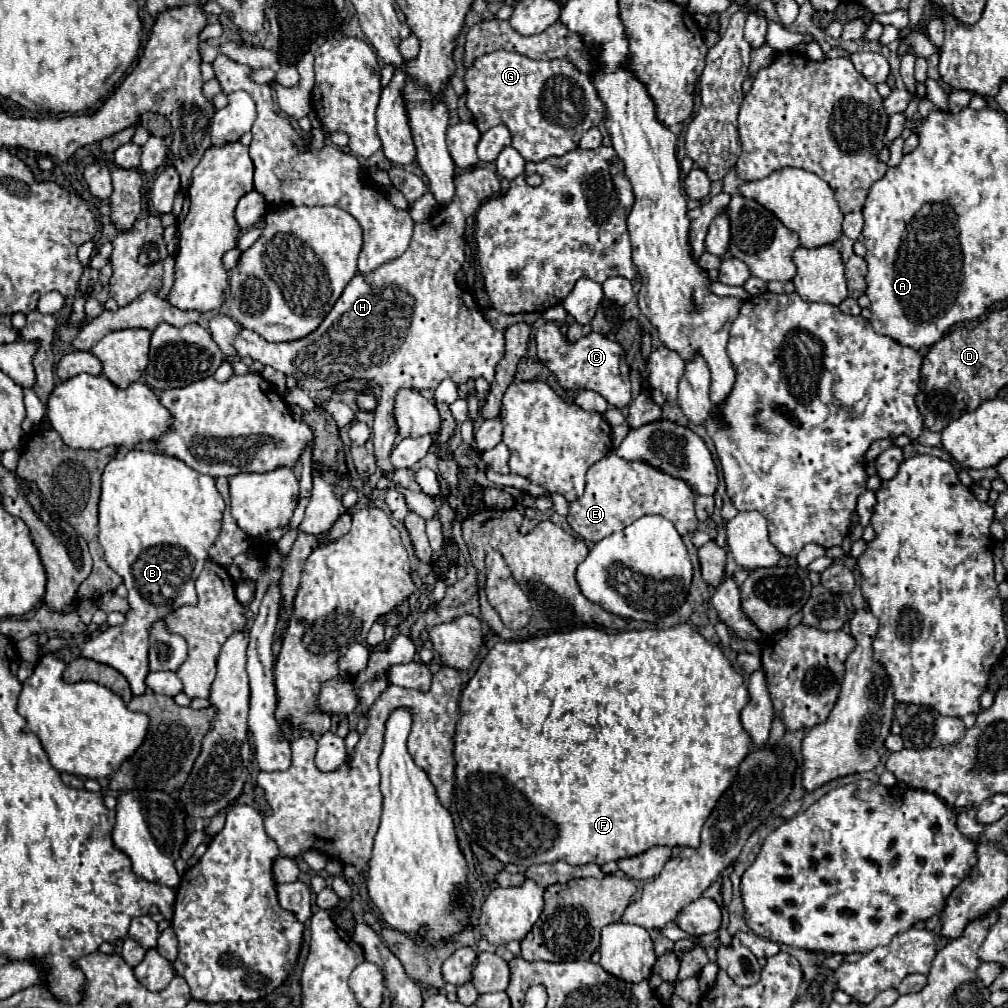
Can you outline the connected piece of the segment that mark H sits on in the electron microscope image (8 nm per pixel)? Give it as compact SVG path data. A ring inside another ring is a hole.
M476 167L464 175L456 177L456 195L452 203L440 205L438 213L424 223L414 225L414 235L398 259L378 267L372 275L354 275L348 287L342 291L340 299L334 303L332 311L324 317L320 327L306 335L304 339L270 343L254 331L242 329L236 339L236 349L242 357L252 357L262 365L270 365L298 381L302 389L320 391L324 387L334 387L348 379L370 379L380 385L380 401L384 399L384 409L378 409L374 419L374 455L378 467L386 477L394 473L390 465L390 451L396 437L394 401L400 389L436 389L444 379L452 379L462 385L470 379L484 377L488 383L494 379L494 367L504 357L504 333L494 329L476 307L472 295L462 295L456 285L456 271L464 263L464 227L466 217L474 215L484 201L500 193L500 179L488 167Z

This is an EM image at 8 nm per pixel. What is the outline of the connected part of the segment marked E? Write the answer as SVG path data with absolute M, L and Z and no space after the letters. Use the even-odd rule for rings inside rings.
M610 451L588 469L586 491L580 499L570 503L568 523L584 541L590 543L598 543L604 537L626 529L642 515L662 515L672 521L680 535L686 535L698 529L694 499L696 493L688 487L688 483L684 483L684 479L664 475L664 471L648 467L648 463L626 461Z

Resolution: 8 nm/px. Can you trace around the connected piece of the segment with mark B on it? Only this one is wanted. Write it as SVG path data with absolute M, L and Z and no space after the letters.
M148 449L120 451L120 453L104 467L104 471L102 471L102 495L100 495L100 509L98 509L98 513L100 513L100 523L98 523L98 525L100 525L100 533L98 533L98 537L100 537L100 545L102 545L102 549L104 549L104 559L106 559L106 563L124 579L124 585L126 585L126 589L128 589L130 611L126 613L126 623L124 623L122 627L108 627L108 629L102 631L100 635L90 637L90 639L84 643L84 647L82 647L82 657L94 659L94 661L98 661L98 663L106 663L106 665L114 667L116 671L120 671L120 673L128 679L134 697L144 695L144 691L146 691L144 679L146 679L146 675L148 675L148 629L152 627L152 623L154 623L156 619L166 617L168 611L174 611L174 609L178 609L178 607L184 605L184 603L190 603L190 605L196 603L194 581L196 581L196 577L200 575L202 565L204 565L206 559L208 559L208 547L216 541L216 537L218 537L218 533L220 533L222 511L224 511L224 499L222 499L222 495L216 491L216 481L214 481L214 477L202 475L202 473L194 471L192 467L188 467L184 461L180 461L180 459L176 459L176 457L162 455L162 453L148 451Z

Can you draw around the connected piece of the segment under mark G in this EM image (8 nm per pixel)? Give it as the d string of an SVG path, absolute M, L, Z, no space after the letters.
M494 51L478 57L464 75L468 91L468 109L474 113L474 123L480 131L496 125L506 125L512 133L512 147L526 161L544 161L548 157L560 157L578 147L580 137L604 119L604 103L598 99L590 77L572 67L570 59L534 61L514 51Z

